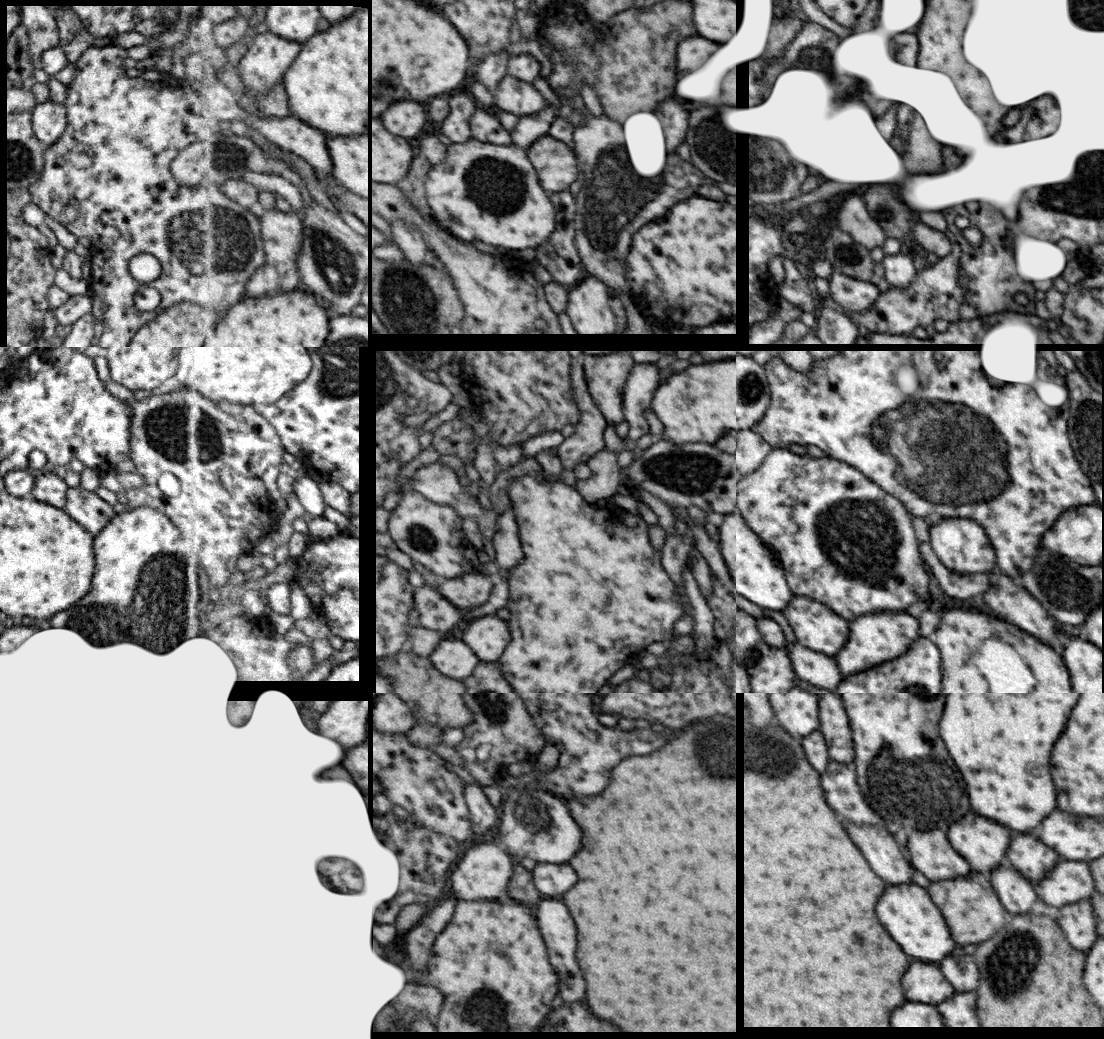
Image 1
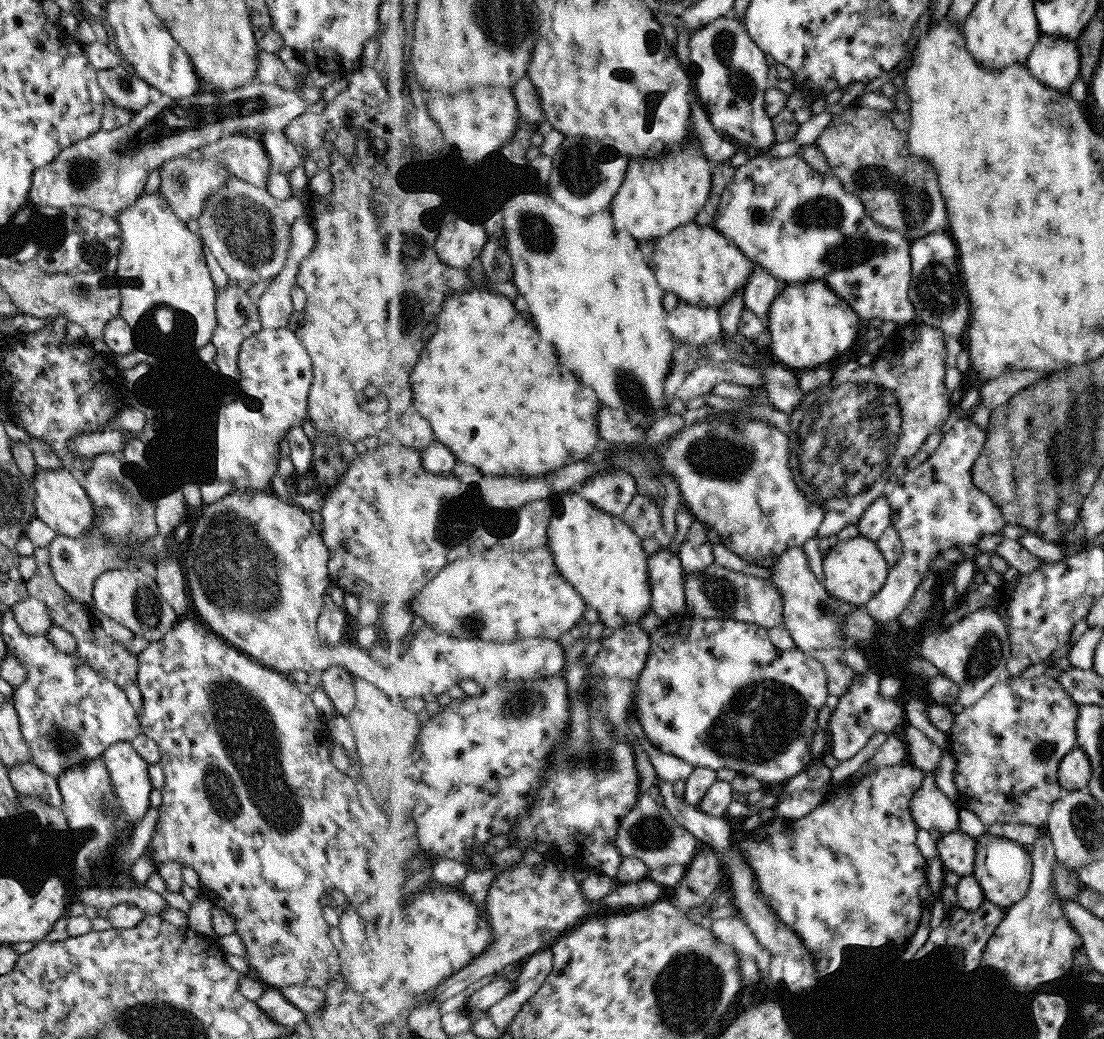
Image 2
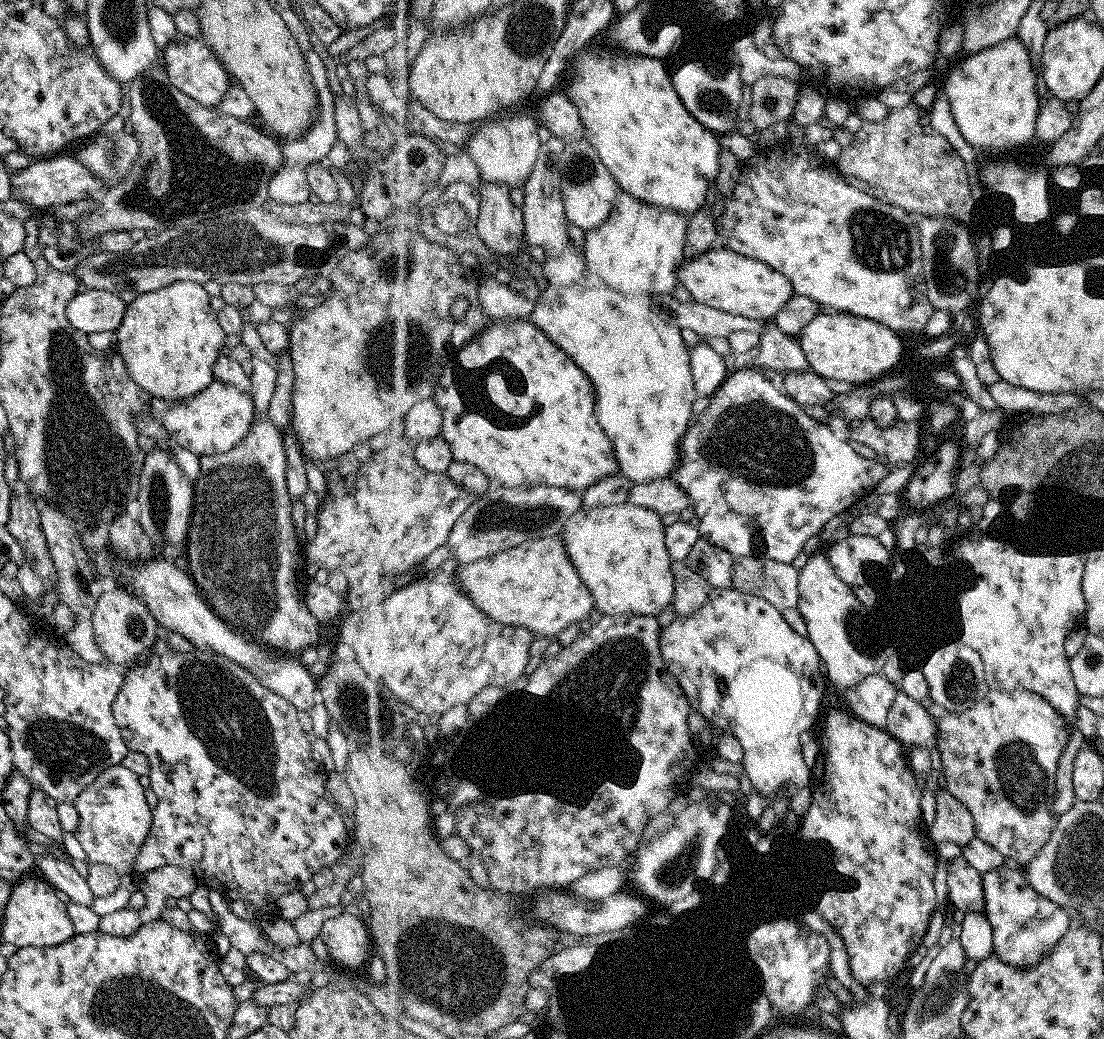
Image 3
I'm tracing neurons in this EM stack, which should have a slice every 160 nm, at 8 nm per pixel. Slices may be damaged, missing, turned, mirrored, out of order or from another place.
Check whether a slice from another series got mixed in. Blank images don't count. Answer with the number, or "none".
1

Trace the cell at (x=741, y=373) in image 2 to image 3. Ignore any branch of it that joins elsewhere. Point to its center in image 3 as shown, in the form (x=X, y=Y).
(x=807, y=387)

